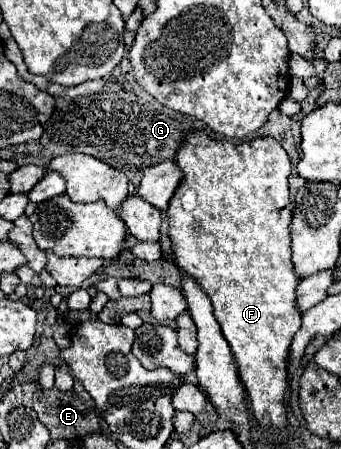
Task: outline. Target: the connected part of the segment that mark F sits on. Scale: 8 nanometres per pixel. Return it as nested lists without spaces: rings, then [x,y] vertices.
[[[192,132],[186,136],[182,150],[178,150],[176,158],[178,166],[184,172],[184,182],[178,186],[176,194],[170,200],[168,206],[168,216],[170,216],[170,238],[172,238],[172,248],[174,248],[174,260],[176,266],[182,268],[186,274],[192,274],[198,284],[206,290],[206,294],[212,300],[214,306],[214,316],[218,324],[222,326],[222,334],[228,340],[234,360],[238,364],[238,374],[240,380],[248,392],[250,408],[254,414],[254,420],[266,430],[266,428],[276,428],[276,430],[286,430],[288,428],[288,416],[286,416],[286,392],[290,388],[290,374],[288,374],[288,356],[290,356],[290,346],[294,340],[294,334],[300,330],[300,318],[302,312],[296,306],[296,286],[300,282],[300,276],[294,270],[292,264],[292,204],[288,196],[288,176],[290,176],[290,158],[282,150],[282,146],[274,138],[256,138],[252,142],[242,142],[242,144],[232,144],[232,142],[220,142],[210,136],[200,136],[200,132]]]

